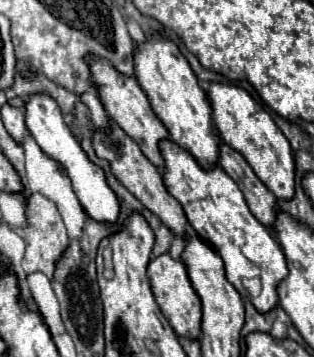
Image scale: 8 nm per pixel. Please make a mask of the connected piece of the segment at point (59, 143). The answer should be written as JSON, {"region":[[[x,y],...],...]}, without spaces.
{"region":[[[45,93],[27,95],[27,101],[25,101],[25,125],[33,133],[37,145],[45,153],[49,153],[49,157],[53,157],[53,159],[61,161],[61,165],[65,165],[65,169],[69,173],[69,179],[73,183],[73,191],[77,193],[79,203],[87,211],[87,215],[93,217],[95,221],[111,221],[111,223],[117,221],[119,201],[117,201],[115,193],[109,189],[109,185],[105,181],[105,175],[103,175],[103,169],[97,167],[97,165],[93,165],[87,159],[85,151],[81,149],[81,145],[77,143],[77,139],[73,137],[73,133],[65,125],[57,101],[53,97],[45,95]]]}

